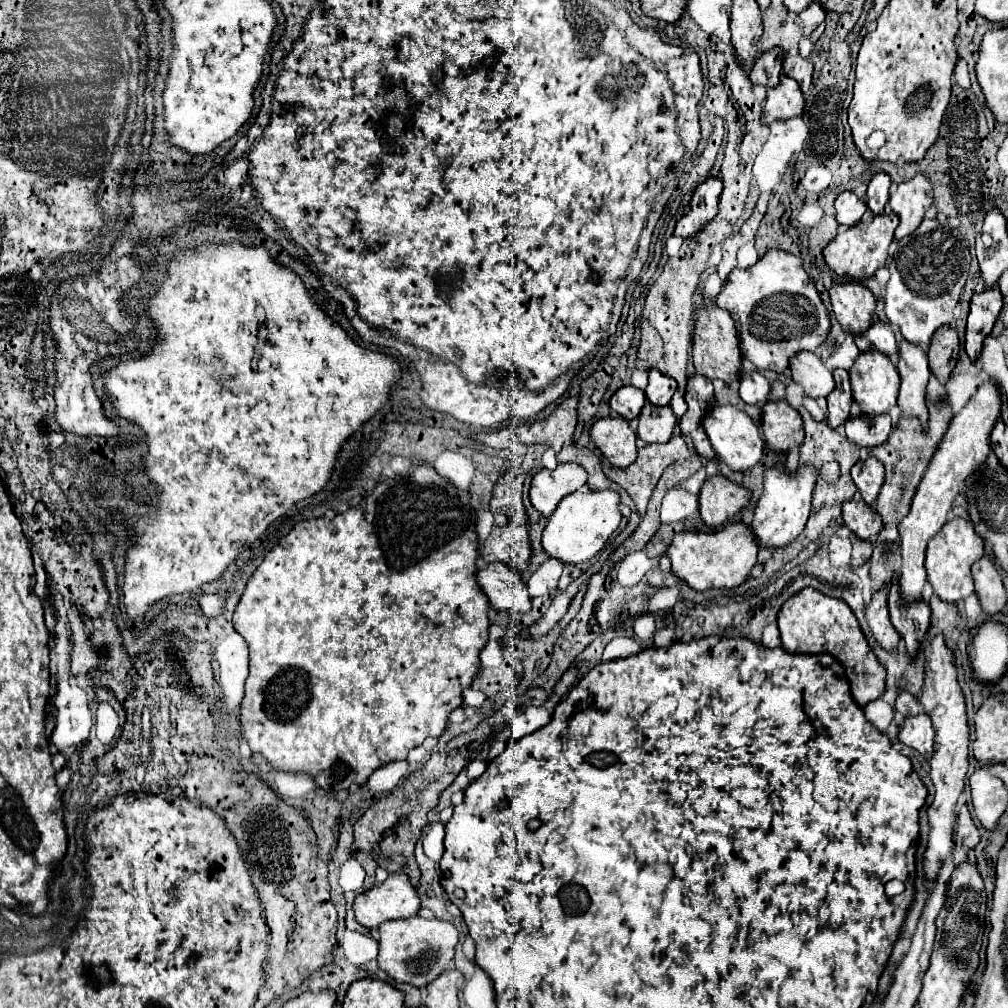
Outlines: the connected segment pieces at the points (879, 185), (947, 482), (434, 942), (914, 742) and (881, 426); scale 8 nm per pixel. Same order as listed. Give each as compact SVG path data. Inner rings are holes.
M876 173L868 183L868 199L866 205L874 215L884 213L884 205L888 203L888 189L890 189L890 177L886 173Z
M990 379L982 387L978 387L978 391L972 395L966 407L952 419L936 455L932 457L926 469L922 483L918 485L908 517L904 517L902 523L898 525L902 559L900 593L908 603L918 601L922 597L922 587L926 583L926 569L924 569L926 543L932 539L932 535L936 535L936 531L944 527L946 515L952 507L954 497L960 493L960 487L966 485L972 471L978 469L980 463L984 463L990 453L990 433L1000 415L1000 407L1002 407L1000 391L996 387L996 381Z
M420 915L400 921L384 921L380 925L378 967L386 971L394 981L410 983L414 987L426 987L448 967L448 963L454 957L456 943L458 943L458 931L448 921L422 919Z
M920 713L916 717L906 717L900 727L898 739L904 745L920 751L926 759L930 759L934 753L934 727L930 717L926 713Z
M860 413L858 417L850 417L846 423L846 437L858 445L858 447L876 447L888 439L892 431L890 415L864 415Z

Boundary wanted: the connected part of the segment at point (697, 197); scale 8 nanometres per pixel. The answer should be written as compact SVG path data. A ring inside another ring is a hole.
M710 177L704 183L700 183L690 201L690 211L682 215L676 223L676 235L680 237L692 237L700 231L700 227L712 219L718 211L718 197L722 193L722 179Z

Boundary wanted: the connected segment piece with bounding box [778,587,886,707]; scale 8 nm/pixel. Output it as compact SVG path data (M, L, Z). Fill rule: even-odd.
M812 587L802 589L782 605L778 613L778 625L780 625L782 647L788 653L808 653L808 655L830 653L832 657L838 659L846 669L852 697L860 707L866 707L870 701L882 697L886 689L886 671L878 663L854 613L844 601L826 597Z

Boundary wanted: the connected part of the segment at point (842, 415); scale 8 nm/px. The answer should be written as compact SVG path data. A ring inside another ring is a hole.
M836 369L834 371L836 389L826 397L828 399L828 423L830 427L842 425L850 417L850 405L852 405L852 387L848 383L848 371Z

